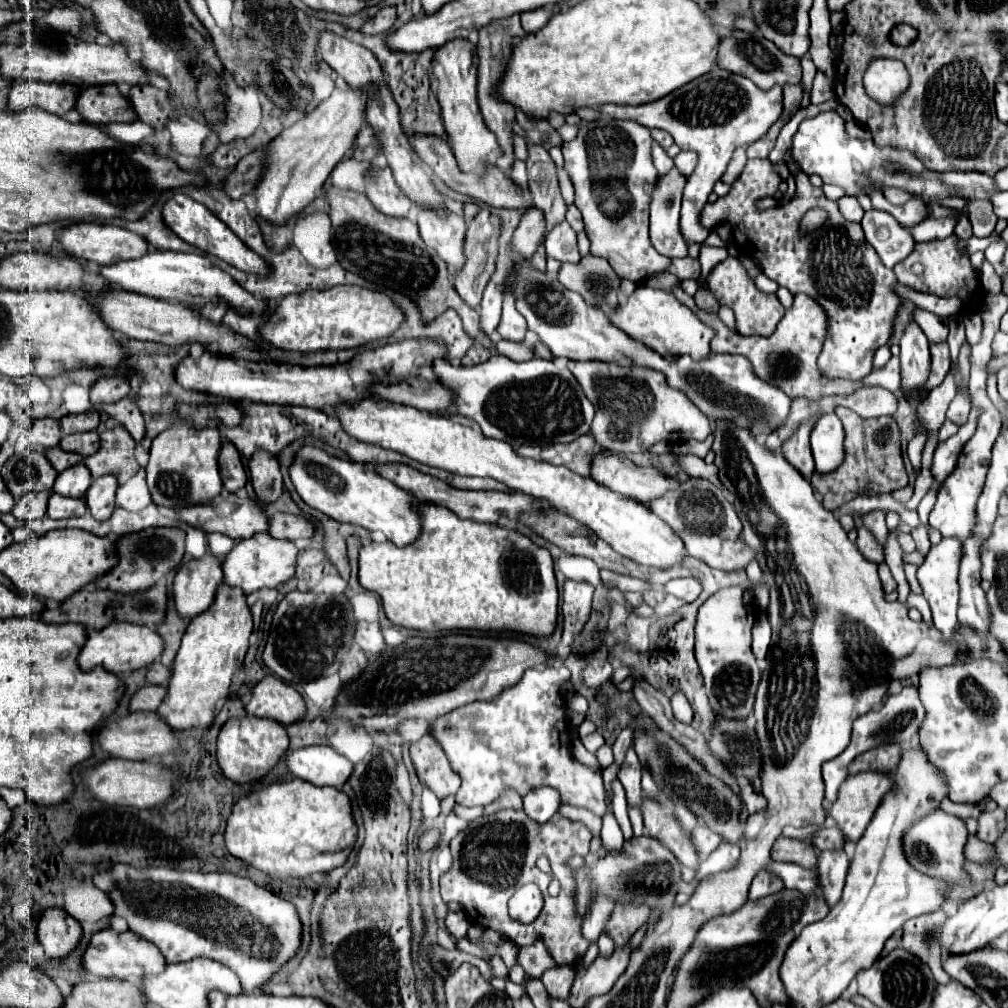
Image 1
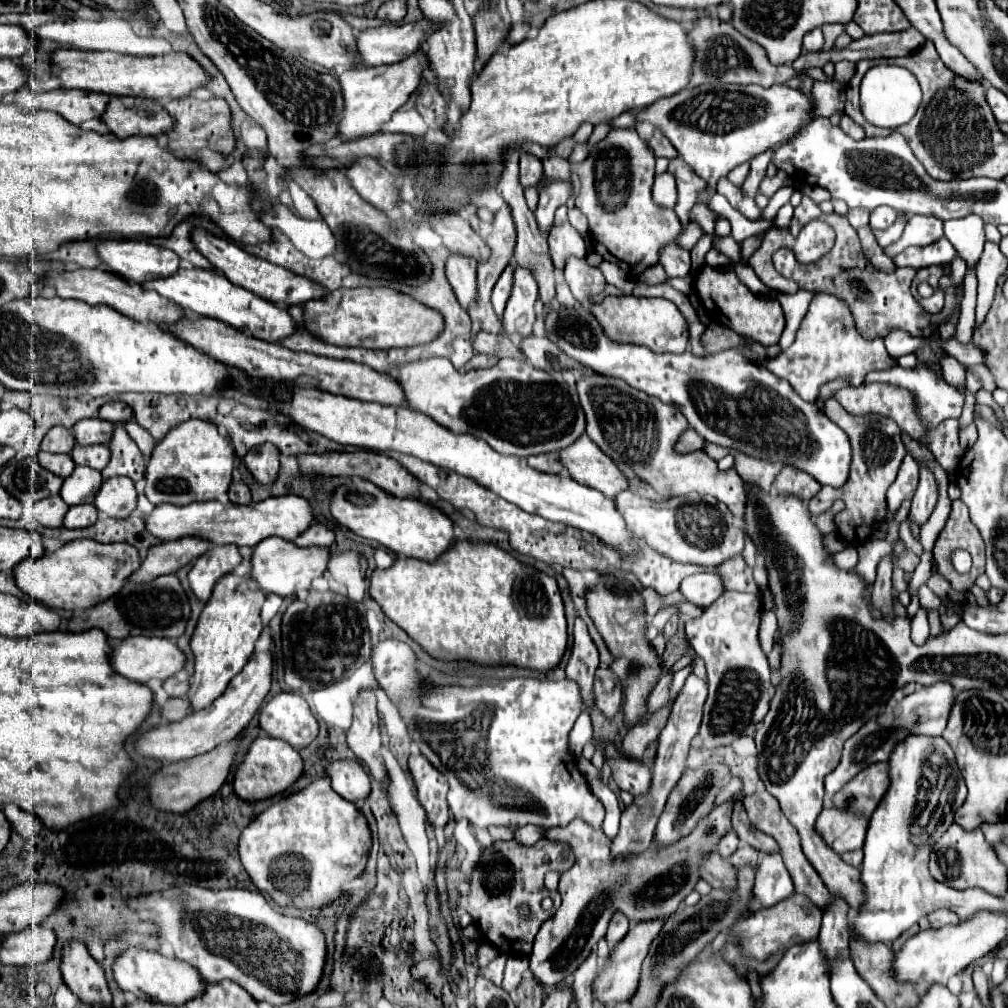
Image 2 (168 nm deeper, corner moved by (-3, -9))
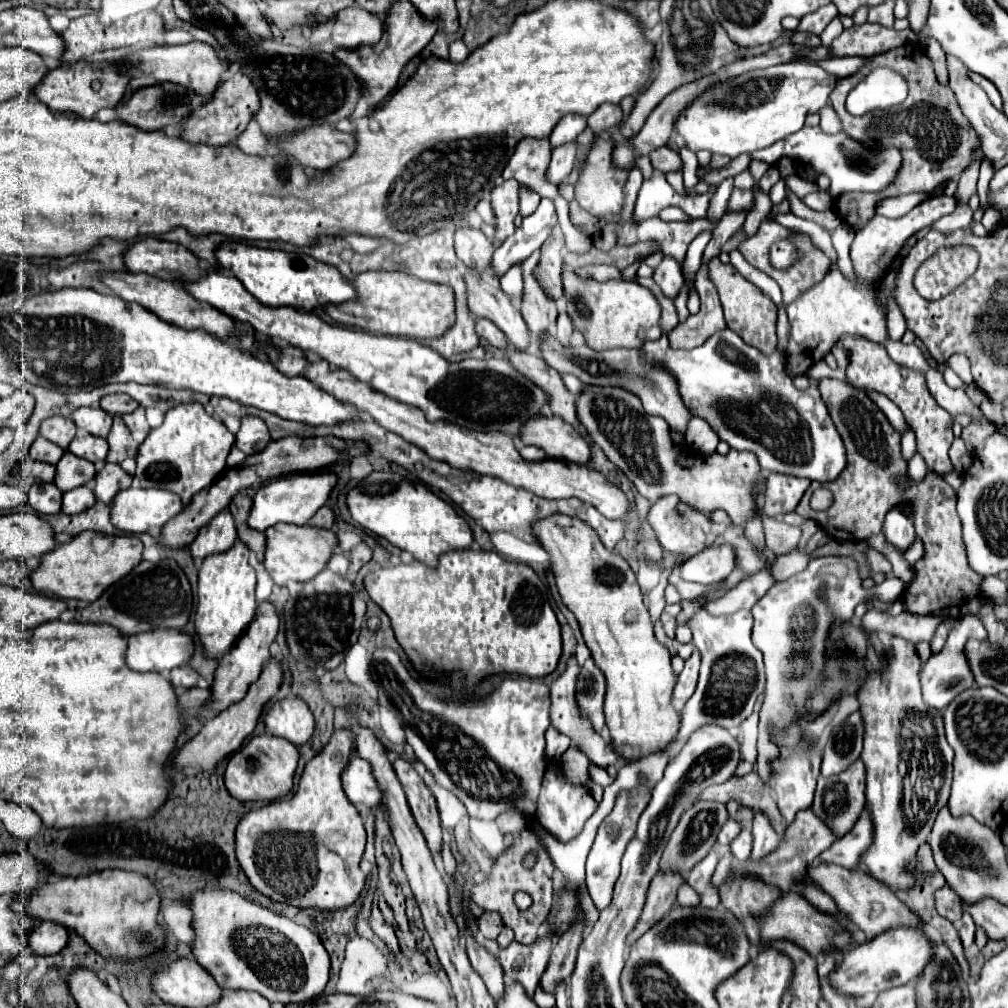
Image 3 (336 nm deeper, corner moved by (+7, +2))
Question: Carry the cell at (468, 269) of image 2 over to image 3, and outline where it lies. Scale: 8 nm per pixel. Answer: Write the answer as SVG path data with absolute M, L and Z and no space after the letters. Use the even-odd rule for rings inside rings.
M475 270L465 272L467 304L475 316L489 318L499 330L505 332L511 346L525 350L529 346L527 324L521 318L519 306L501 290L499 282Z

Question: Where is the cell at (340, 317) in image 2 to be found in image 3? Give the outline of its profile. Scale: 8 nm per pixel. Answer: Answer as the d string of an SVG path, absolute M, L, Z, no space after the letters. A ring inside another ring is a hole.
M363 272L351 280L357 294L355 300L343 304L327 304L323 310L339 324L355 326L373 334L433 338L441 336L455 322L455 296L449 286L419 280L403 272Z

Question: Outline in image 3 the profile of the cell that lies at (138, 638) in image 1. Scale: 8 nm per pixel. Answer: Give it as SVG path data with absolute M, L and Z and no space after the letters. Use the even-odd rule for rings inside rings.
M149 630L127 638L127 666L137 672L169 672L187 664L193 654L191 636L181 630Z

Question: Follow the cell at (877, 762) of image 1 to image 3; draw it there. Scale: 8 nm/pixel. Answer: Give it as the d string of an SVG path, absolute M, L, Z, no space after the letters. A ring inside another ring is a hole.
M861 760L853 762L847 770L841 774L835 774L831 778L819 776L817 780L817 790L815 790L815 800L813 800L813 812L823 818L839 836L845 836L855 822L861 818L861 812L865 808L865 766Z

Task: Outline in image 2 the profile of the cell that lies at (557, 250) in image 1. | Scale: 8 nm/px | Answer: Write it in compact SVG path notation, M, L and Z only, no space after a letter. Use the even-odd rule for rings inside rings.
M569 257L563 277L565 277L573 297L581 303L587 303L593 295L603 293L603 289L607 285L601 269L593 269L591 265L587 265L585 259L577 259L577 257Z

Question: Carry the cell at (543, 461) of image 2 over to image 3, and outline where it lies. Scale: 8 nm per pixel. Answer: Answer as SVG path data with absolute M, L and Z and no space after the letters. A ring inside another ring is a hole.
M521 444L519 446L519 452L527 460L543 460L543 458L547 458L545 452L541 448L537 448L537 446L525 446L525 444Z

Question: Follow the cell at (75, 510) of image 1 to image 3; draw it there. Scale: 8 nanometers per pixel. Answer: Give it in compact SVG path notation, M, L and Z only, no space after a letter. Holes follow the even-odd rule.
M83 486L83 488L75 488L63 494L63 506L61 512L63 514L79 514L87 508L91 508L95 504L95 494L91 488Z

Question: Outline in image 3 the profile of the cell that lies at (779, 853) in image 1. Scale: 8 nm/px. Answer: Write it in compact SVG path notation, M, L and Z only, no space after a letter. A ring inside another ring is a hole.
M729 802L729 804L727 804L727 812L729 812L729 818L735 820L735 822L739 822L739 824L753 822L751 810L749 810L749 808L743 808L743 806L735 804L735 802Z

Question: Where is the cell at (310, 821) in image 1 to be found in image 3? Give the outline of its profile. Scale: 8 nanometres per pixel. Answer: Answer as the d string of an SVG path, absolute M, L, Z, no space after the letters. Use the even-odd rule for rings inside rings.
M335 732L329 744L305 766L291 798L253 808L237 824L237 860L253 888L273 902L339 910L353 904L363 890L365 874L359 870L359 862L365 850L365 828L339 780L353 754L351 744L349 732Z

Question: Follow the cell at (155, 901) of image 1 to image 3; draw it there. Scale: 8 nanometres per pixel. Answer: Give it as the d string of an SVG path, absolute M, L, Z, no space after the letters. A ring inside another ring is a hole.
M203 888L189 900L193 912L193 958L223 988L255 990L269 1002L303 1004L317 998L329 980L329 954L319 936L293 920L259 906L233 890Z

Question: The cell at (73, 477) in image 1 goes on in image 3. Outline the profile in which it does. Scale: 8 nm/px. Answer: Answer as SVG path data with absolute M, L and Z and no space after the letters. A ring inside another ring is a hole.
M65 452L63 458L57 462L55 486L61 492L69 492L73 488L89 484L93 476L95 476L95 466L89 460L83 460L71 452Z

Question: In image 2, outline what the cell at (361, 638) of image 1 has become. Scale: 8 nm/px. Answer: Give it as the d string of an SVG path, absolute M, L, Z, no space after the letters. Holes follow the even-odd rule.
M381 641L373 647L375 665L375 677L381 685L381 689L387 693L387 697L397 705L403 721L407 723L407 729L417 741L417 747L421 755L447 777L449 781L449 793L447 803L455 817L465 817L477 827L507 827L507 829L519 829L521 825L537 825L543 829L549 827L565 827L573 819L587 821L593 829L601 829L605 809L601 801L591 793L587 779L577 771L575 759L571 759L571 753L567 749L567 735L573 729L575 719L579 717L583 705L581 705L581 693L573 681L547 681L547 679L531 679L531 677L517 677L517 679L503 679L497 685L479 683L479 685L445 685L433 687L427 685L421 679L421 673L417 671L417 657L411 651L407 643L401 641ZM489 711L489 735L475 735L475 713ZM505 779L507 783L507 795L511 795L517 801L517 807L499 805L495 799L503 799L505 793L493 793L493 785Z

